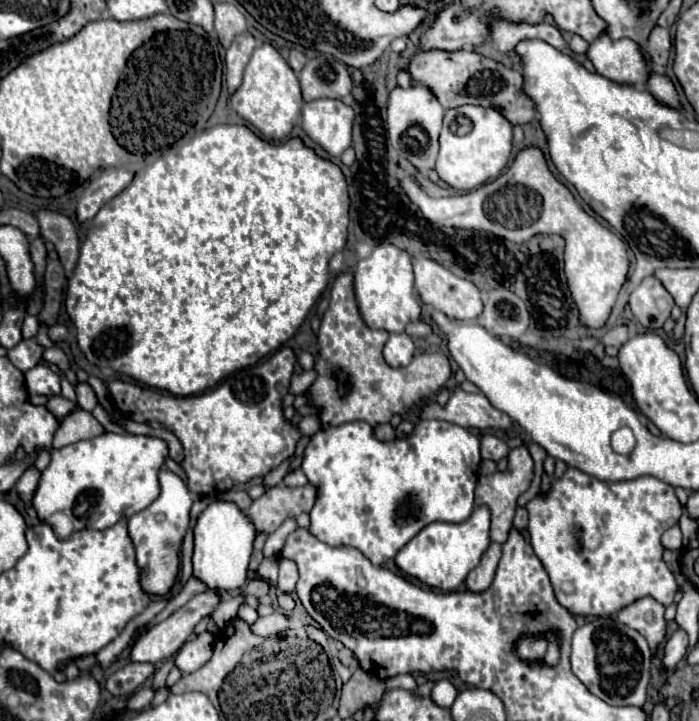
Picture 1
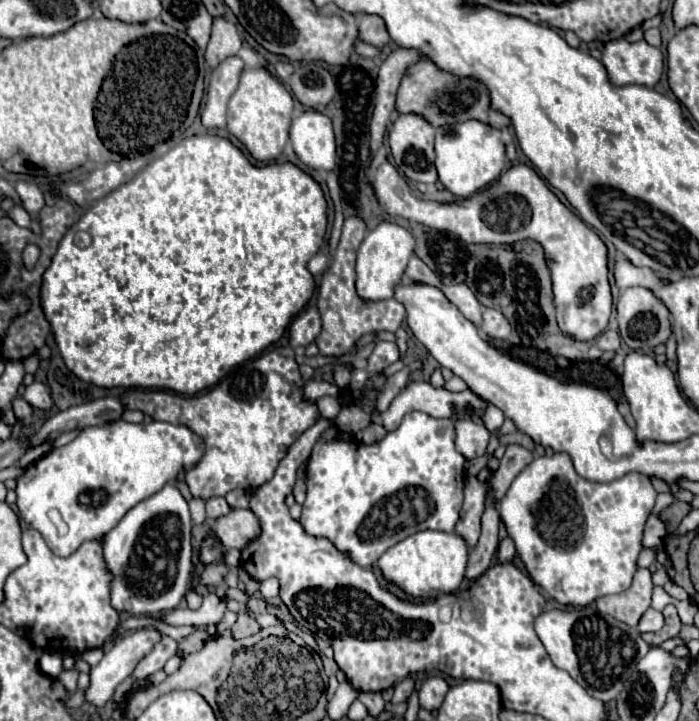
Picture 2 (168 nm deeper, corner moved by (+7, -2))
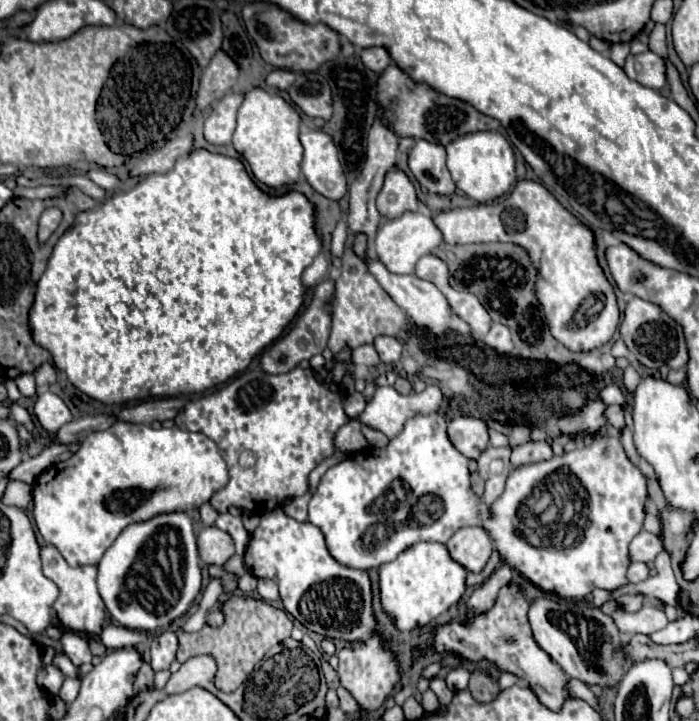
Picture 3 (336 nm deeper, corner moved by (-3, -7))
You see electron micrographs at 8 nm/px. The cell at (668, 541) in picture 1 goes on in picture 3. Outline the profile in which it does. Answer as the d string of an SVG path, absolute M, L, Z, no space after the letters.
M634 562L634 564L630 564L630 568L628 568L628 580L630 580L632 584L640 584L640 582L646 580L648 576L650 576L648 564L644 564L644 562Z

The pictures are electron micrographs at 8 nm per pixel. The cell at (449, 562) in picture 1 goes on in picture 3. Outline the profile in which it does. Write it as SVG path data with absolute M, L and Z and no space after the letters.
M418 542L406 548L394 562L380 566L380 596L382 606L394 616L400 630L412 630L420 622L430 622L466 592L466 568L450 560L450 552L440 542Z

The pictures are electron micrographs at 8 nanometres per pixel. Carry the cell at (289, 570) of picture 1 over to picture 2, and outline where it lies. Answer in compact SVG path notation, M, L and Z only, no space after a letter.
M264 579L260 581L260 593L264 599L272 599L278 595L278 579Z

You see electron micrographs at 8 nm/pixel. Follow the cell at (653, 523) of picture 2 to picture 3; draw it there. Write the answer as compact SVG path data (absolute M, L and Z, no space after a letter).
M642 530L630 544L630 558L634 562L652 562L664 550L662 540L646 530Z

